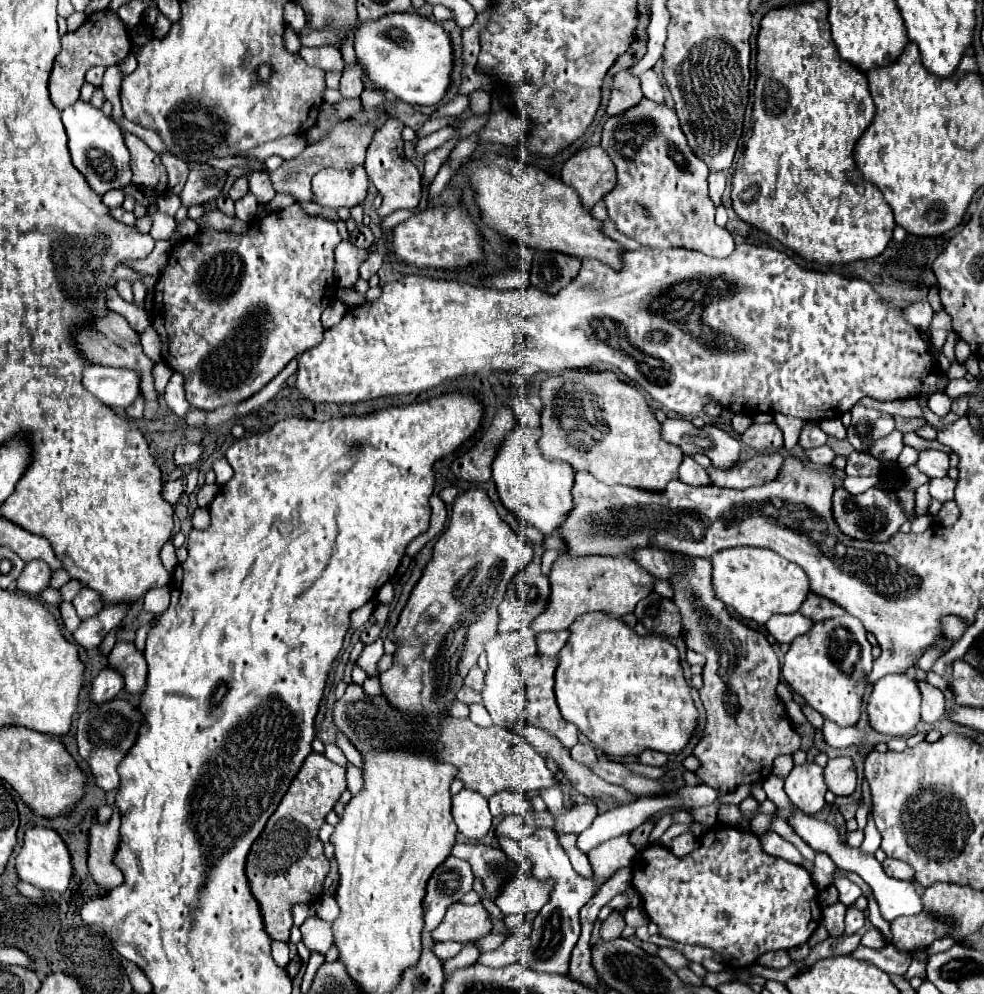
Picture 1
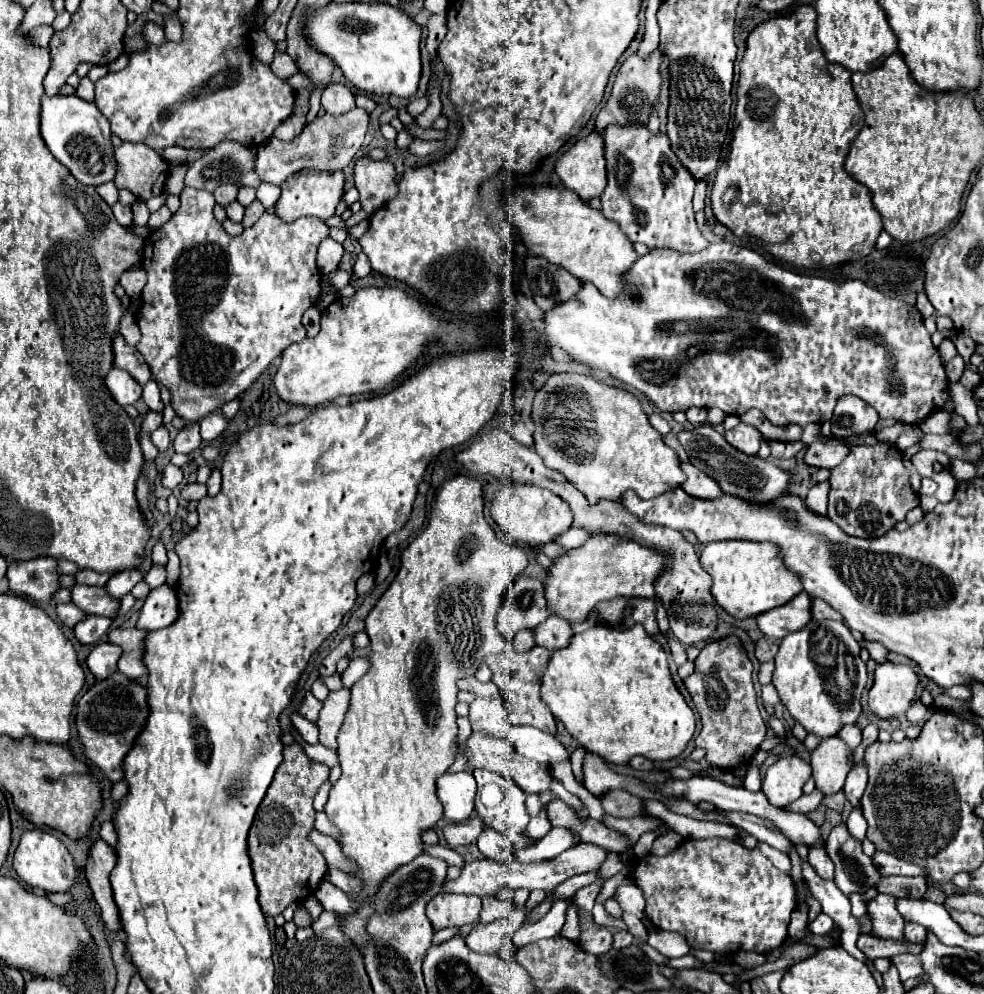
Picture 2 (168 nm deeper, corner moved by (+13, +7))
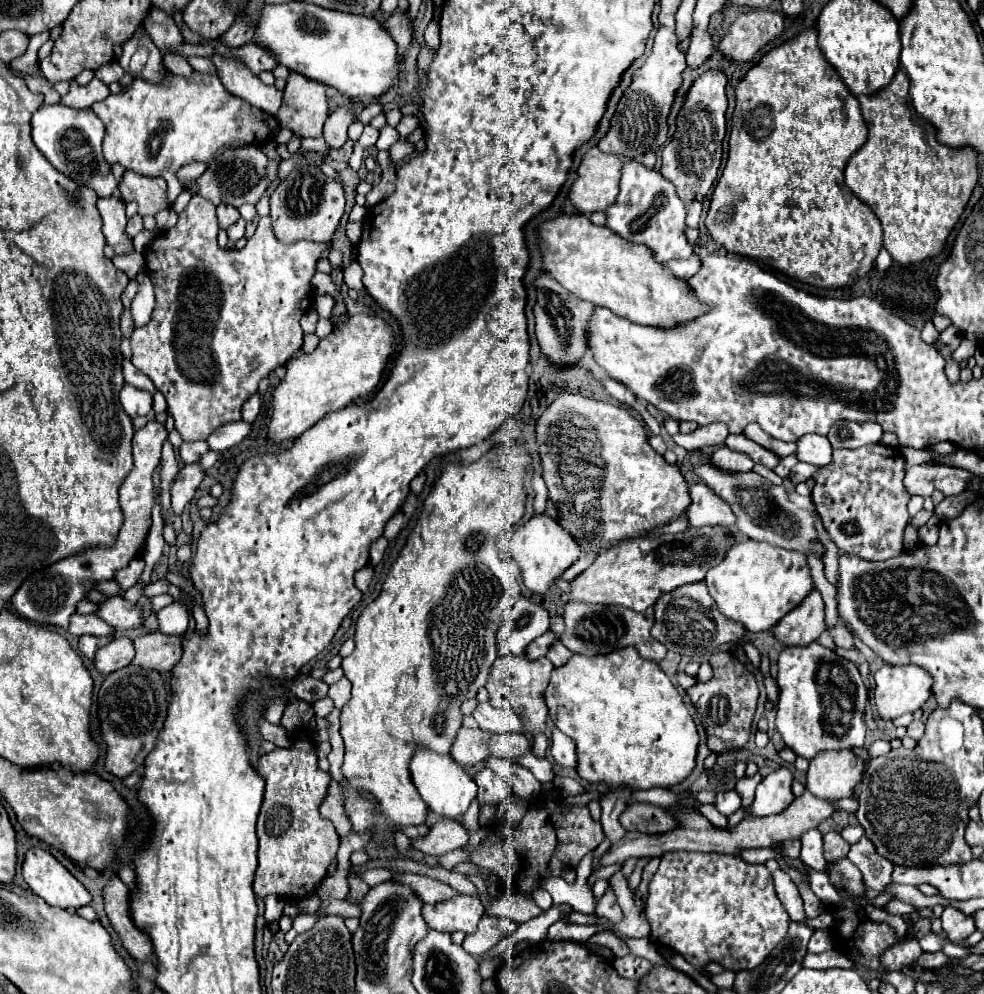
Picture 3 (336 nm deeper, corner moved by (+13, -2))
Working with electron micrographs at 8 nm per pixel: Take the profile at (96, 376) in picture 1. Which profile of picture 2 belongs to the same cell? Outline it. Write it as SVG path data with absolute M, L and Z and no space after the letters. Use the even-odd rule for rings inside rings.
M112 368L106 376L106 388L110 390L112 398L120 404L120 406L126 406L126 404L134 404L140 394L142 394L142 386L124 370L120 368Z

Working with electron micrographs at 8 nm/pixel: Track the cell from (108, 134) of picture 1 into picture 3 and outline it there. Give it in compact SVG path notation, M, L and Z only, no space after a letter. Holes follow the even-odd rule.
M56 103L56 105L42 105L32 115L32 139L34 139L34 145L40 149L40 153L52 163L52 167L56 167L60 173L70 177L74 183L94 189L98 197L110 197L118 187L108 163L102 157L100 145L104 139L104 131L106 131L104 123L94 115L92 109L72 109L72 107L66 107L62 103Z

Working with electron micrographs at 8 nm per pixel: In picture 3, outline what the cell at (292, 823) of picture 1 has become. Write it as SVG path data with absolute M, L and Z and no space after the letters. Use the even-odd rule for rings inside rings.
M300 729L292 737L292 747L282 749L276 747L272 753L266 753L258 759L256 771L264 777L266 789L264 789L264 801L258 815L258 867L254 873L252 889L254 893L264 899L270 893L282 895L282 897L296 897L302 899L308 893L314 893L318 883L326 877L330 861L336 857L340 837L334 829L334 825L320 815L320 805L324 803L330 787L330 773L318 769L316 765L318 757L314 751L314 743L306 729Z

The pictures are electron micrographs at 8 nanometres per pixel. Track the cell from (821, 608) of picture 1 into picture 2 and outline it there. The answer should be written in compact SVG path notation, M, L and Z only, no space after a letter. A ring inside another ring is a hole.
M814 598L812 600L812 618L814 620L826 620L826 618L830 618L830 620L842 620L842 616L836 612L836 610L832 610L824 600L820 600L820 598Z

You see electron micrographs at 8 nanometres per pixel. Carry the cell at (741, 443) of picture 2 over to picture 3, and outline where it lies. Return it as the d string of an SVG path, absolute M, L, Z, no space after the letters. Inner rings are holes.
M726 445L718 447L712 455L710 461L714 467L730 471L730 473L738 473L738 471L752 471L754 461L750 457L746 457L744 453L736 453L732 449L728 449Z

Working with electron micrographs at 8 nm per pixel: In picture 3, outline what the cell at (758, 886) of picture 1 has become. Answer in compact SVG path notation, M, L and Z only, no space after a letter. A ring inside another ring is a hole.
M664 853L660 867L652 877L650 895L644 907L648 923L652 927L650 941L666 945L680 953L690 965L704 967L706 963L718 963L728 971L754 969L768 957L768 953L784 939L788 931L788 913L776 897L770 871L766 865L750 865L734 855L720 853Z

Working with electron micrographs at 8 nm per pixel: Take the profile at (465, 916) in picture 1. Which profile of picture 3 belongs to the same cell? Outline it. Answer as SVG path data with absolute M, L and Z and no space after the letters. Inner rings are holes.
M456 895L448 901L422 907L422 917L428 923L428 927L446 933L454 931L474 933L482 915L484 905L480 903L478 897L472 895Z

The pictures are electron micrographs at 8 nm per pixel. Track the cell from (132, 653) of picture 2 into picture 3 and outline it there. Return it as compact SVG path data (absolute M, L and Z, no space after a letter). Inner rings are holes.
M160 631L134 639L136 657L132 665L158 669L160 673L170 671L182 657L182 639L182 635L164 635Z

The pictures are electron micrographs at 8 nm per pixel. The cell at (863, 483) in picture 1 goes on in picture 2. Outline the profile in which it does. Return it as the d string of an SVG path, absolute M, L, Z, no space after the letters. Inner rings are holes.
M828 480L818 482L812 486L812 490L806 496L806 506L814 510L816 514L826 514L826 498L828 498Z

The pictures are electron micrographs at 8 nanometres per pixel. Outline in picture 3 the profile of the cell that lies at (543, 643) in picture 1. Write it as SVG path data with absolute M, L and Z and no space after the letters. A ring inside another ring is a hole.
M556 641L556 643L550 647L550 651L548 651L546 657L552 661L554 667L560 667L560 665L566 665L566 663L568 663L568 659L572 657L572 651L568 651L560 641Z

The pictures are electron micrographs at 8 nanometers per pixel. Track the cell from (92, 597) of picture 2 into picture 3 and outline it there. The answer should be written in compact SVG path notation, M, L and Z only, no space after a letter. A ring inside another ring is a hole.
M116 595L116 597L108 597L98 613L106 623L110 623L112 627L116 627L118 631L124 631L124 629L136 629L144 623L142 619L142 607L138 607L136 603L130 603L126 601L122 595Z

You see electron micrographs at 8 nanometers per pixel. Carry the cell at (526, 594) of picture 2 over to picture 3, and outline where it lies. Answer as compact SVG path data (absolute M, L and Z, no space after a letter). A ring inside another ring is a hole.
M524 597L506 611L504 623L496 633L500 655L524 655L526 647L548 631L548 611Z

